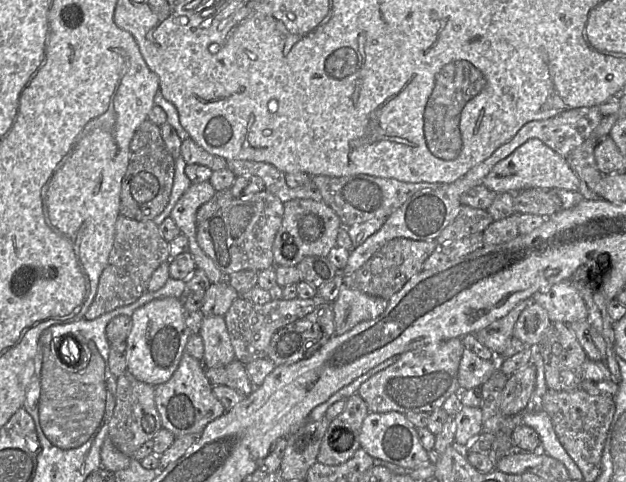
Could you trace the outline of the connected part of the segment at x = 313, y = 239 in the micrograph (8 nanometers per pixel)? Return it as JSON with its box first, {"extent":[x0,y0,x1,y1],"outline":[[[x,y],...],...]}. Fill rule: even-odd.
{"extent":[272,199,342,266],"outline":[[[294,199],[283,204],[284,214],[272,246],[275,266],[297,266],[307,256],[327,257],[330,250],[337,246],[336,240],[342,223],[338,215],[322,200]]]}

